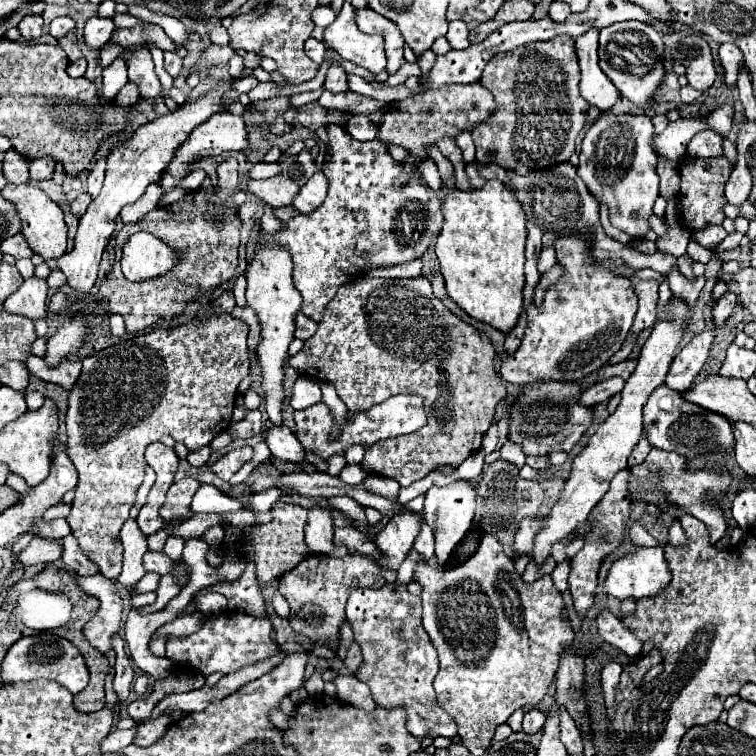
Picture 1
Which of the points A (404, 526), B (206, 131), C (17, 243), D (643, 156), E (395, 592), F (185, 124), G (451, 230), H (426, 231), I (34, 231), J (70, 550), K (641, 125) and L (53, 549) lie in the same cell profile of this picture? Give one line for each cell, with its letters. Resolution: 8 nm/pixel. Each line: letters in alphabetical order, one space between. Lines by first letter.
A
B
C
D K
E
F
G
H
I
J
L

